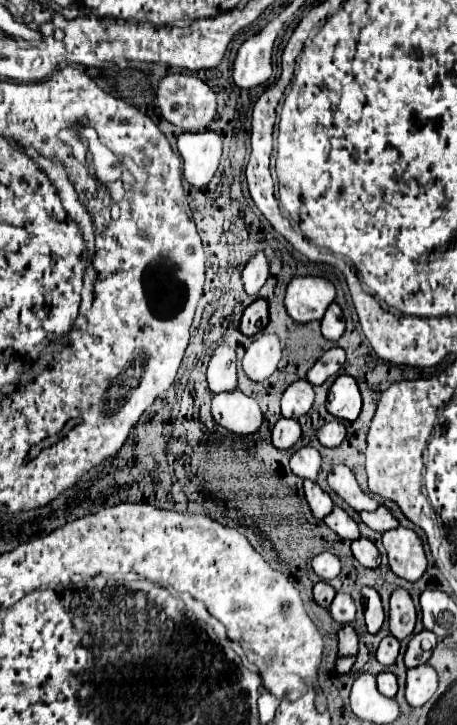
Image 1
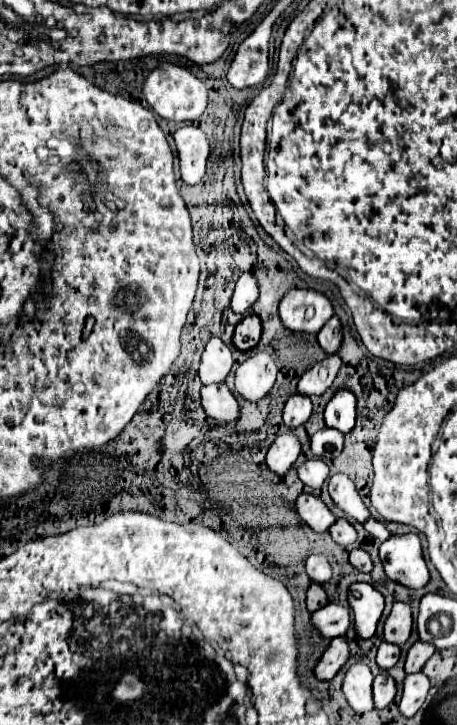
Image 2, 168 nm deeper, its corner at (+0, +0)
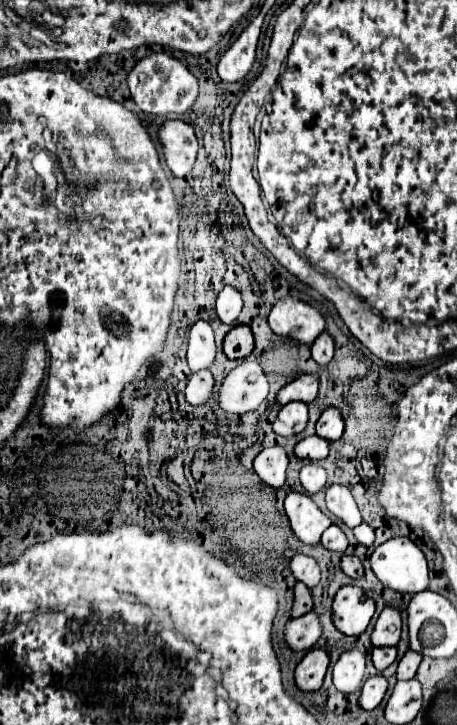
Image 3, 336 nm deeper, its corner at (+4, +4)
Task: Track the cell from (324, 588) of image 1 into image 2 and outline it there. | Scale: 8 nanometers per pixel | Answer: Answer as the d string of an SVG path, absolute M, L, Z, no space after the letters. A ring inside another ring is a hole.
M312 583L310 585L310 589L308 589L308 597L306 597L306 605L308 605L308 611L318 611L318 609L322 609L324 605L328 605L330 601L328 601L328 595L326 595L326 591L324 591L324 587L322 585L318 585L318 583Z

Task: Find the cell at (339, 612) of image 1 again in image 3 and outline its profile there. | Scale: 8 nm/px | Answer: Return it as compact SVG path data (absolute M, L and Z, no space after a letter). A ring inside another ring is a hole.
M306 613L298 619L292 619L286 623L284 629L284 639L290 649L294 651L308 651L314 647L314 643L322 635L322 625L316 613Z

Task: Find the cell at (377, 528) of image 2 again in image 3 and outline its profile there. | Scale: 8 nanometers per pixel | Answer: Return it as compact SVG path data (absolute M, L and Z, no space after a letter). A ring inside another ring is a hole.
M362 523L362 525L358 525L358 527L354 529L354 537L356 537L358 543L364 545L364 547L370 547L370 545L374 543L374 531L372 531L366 523Z

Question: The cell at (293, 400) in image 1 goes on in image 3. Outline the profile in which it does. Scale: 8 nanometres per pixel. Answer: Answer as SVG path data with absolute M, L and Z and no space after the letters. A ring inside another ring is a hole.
M296 401L296 403L288 403L280 409L272 427L274 427L276 435L292 437L292 435L298 435L300 431L304 431L306 423L308 423L308 407L300 401Z

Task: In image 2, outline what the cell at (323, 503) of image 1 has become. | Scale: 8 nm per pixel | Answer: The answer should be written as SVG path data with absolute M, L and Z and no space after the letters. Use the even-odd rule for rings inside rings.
M302 493L296 501L296 509L298 515L316 531L316 533L324 533L328 531L328 527L336 521L336 517L332 515L332 511L328 509L328 505L312 495L312 493Z

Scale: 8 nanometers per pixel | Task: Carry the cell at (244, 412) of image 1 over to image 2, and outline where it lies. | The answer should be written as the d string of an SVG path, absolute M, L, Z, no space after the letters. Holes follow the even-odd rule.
M226 383L206 385L200 391L202 407L208 417L218 421L236 421L240 417L240 405Z

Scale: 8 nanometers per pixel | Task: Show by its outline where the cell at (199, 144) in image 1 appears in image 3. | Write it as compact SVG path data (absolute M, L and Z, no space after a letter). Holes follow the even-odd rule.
M172 119L158 127L158 141L162 145L164 161L174 177L186 177L194 165L198 141L192 125Z

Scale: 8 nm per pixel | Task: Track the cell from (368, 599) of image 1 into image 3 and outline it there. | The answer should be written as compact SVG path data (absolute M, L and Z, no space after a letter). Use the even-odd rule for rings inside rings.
M342 587L332 603L332 621L344 635L360 635L374 615L374 601L360 587Z

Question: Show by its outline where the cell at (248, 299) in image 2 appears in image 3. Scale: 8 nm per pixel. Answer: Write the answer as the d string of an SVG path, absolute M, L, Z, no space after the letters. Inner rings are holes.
M230 285L224 287L218 293L218 299L216 299L216 315L218 315L218 319L222 323L226 323L226 325L232 325L238 319L240 309L242 309L240 293Z

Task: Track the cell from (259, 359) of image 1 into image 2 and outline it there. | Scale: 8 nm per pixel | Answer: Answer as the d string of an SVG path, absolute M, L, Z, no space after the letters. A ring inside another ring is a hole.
M254 351L240 367L236 369L236 391L250 399L262 399L276 381L276 361L266 351Z

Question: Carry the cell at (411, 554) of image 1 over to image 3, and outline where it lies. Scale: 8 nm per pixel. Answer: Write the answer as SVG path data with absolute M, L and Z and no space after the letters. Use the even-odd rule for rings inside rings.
M396 537L376 547L370 567L384 587L398 593L414 595L428 589L426 557L408 537Z

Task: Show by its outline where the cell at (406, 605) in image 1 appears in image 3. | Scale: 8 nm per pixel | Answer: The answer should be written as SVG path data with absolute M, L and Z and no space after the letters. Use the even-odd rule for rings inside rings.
M386 607L380 613L370 635L372 647L396 647L396 643L400 641L400 627L402 627L400 613L392 607Z

